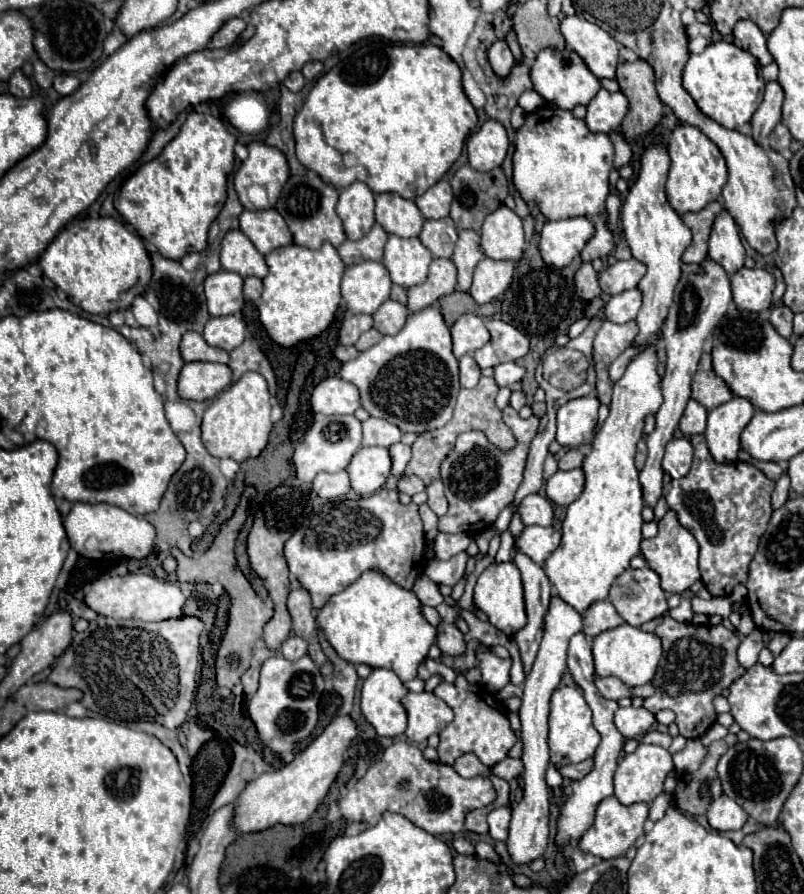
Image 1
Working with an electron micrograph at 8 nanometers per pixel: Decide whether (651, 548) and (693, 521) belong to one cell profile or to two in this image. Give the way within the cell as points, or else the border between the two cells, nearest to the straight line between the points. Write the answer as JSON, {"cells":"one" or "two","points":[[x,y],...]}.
{"cells":"two","points":[[669,510],[676,514],[680,525],[688,529],[698,542],[701,579]]}

